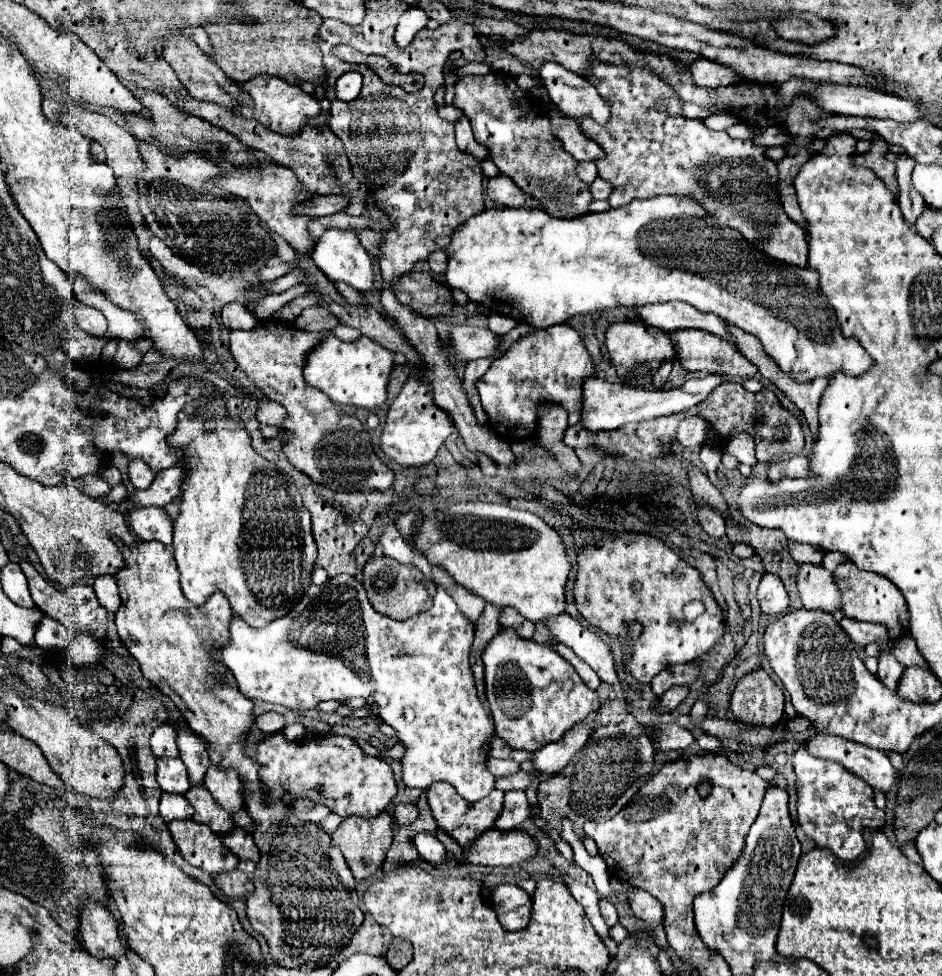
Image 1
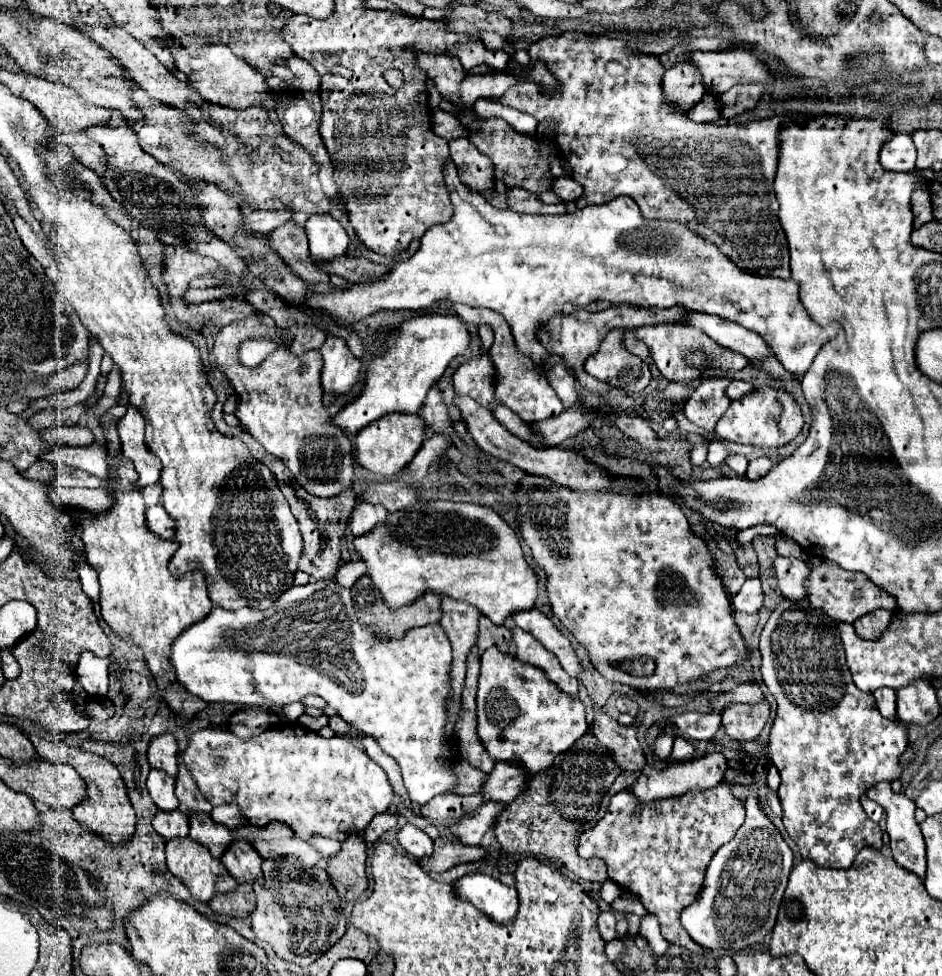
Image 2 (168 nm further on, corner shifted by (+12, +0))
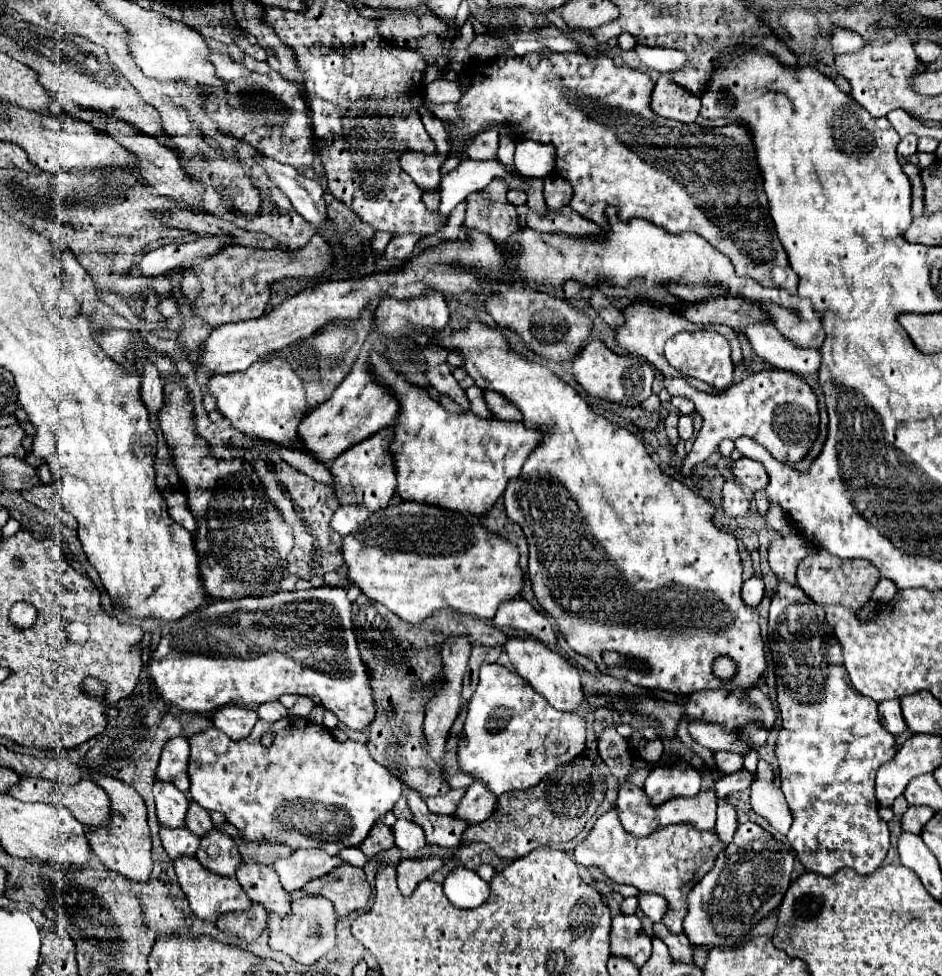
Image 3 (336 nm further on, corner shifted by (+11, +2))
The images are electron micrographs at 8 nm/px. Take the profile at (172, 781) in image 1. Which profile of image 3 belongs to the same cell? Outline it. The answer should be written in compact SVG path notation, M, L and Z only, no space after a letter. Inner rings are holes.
M156 780L154 782L154 800L156 800L156 816L162 826L184 826L188 798L170 782Z

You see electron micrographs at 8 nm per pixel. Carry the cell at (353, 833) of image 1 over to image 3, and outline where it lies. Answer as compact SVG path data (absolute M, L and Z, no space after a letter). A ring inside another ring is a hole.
M340 864L330 874L310 880L304 888L304 894L320 894L326 896L334 906L338 918L364 908L370 900L372 888L366 882L366 874L362 868L352 864Z

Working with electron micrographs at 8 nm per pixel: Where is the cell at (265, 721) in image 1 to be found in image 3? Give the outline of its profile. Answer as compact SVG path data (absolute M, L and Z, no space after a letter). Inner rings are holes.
M222 706L212 716L214 726L228 734L232 740L242 740L252 732L252 726L258 722L258 714L252 708L242 706Z

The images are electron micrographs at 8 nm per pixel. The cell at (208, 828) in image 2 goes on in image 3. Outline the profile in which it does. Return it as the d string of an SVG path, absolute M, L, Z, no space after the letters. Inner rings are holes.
M212 828L206 836L200 838L200 848L196 852L196 858L200 860L200 864L204 868L208 868L208 870L212 870L216 874L222 874L222 876L234 876L236 866L242 860L240 852L238 852L238 846L234 844L234 840L228 834L216 830L216 828ZM210 846L218 846L216 858L212 858L208 854Z

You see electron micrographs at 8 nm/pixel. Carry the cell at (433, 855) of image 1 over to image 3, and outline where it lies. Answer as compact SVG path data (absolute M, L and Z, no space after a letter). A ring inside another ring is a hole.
M398 820L394 824L394 844L408 856L414 856L418 850L422 850L426 846L426 838L424 838L424 830L410 822L410 820Z

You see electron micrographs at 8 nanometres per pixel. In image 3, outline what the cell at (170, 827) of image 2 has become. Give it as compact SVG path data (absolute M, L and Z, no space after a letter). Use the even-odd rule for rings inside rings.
M162 826L160 840L162 840L162 846L172 860L180 854L196 854L198 844L200 844L200 838L196 834L192 834L186 826L182 826L182 828Z

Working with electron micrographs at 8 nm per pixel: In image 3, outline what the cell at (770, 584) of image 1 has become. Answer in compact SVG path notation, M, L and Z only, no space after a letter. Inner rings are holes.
M752 577L742 585L742 600L748 606L758 606L764 594L764 582L760 578Z

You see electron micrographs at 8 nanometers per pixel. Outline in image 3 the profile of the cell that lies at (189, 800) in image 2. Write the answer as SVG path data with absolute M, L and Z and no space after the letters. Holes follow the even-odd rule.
M190 798L188 804L188 814L186 814L186 826L196 834L196 836L204 836L210 828L212 828L212 820L208 810L204 810L196 800Z

